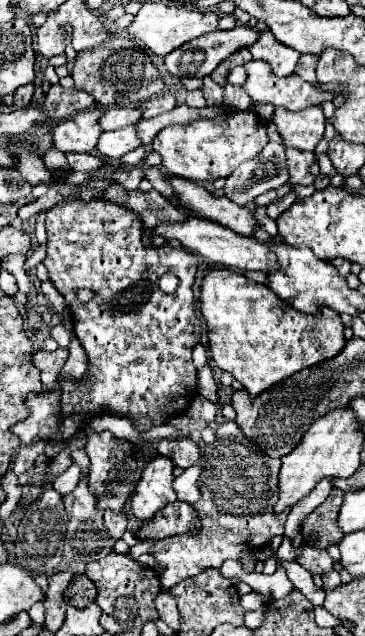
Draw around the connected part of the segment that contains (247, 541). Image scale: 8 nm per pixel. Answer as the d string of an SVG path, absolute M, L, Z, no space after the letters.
M228 421L218 427L216 441L202 447L202 463L202 499L194 507L202 519L204 533L200 533L200 537L176 535L162 541L139 542L129 551L134 560L138 560L142 554L152 553L154 559L166 567L162 571L164 589L170 589L182 579L202 573L204 569L220 567L226 559L238 559L242 551L268 543L272 535L284 535L288 511L272 513L272 505L276 503L276 477L280 459L272 459L256 449L256 445L244 437L236 423Z

